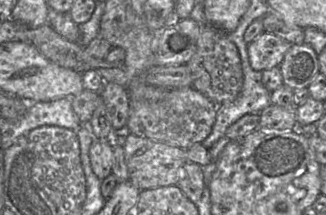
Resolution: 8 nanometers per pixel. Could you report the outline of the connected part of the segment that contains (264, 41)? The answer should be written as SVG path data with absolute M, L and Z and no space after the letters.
M264 32L248 44L250 65L260 72L277 67L291 46L287 40Z

